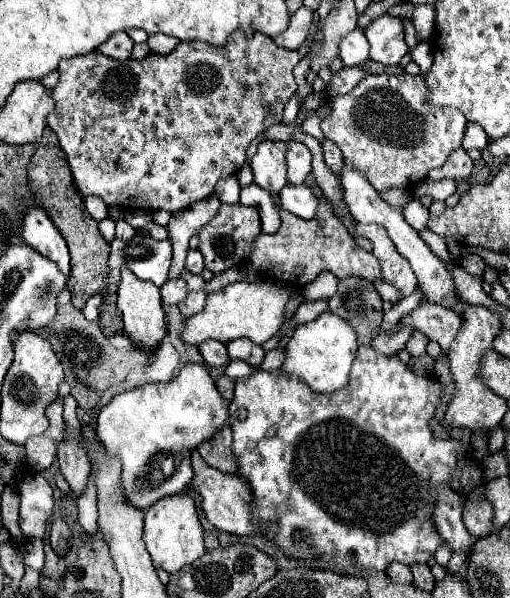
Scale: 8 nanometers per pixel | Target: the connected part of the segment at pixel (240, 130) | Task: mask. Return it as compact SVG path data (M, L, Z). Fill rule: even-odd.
M244 31L232 33L232 37L228 37L228 43L222 47L212 47L204 41L180 41L178 47L168 55L150 53L140 61L130 59L130 63L120 63L120 61L114 61L98 51L92 51L86 55L78 55L78 57L70 57L70 59L60 61L60 67L58 67L60 81L52 89L52 97L56 101L56 111L52 115L48 115L48 125L58 135L60 147L66 151L66 157L68 157L68 163L70 163L70 169L74 175L74 185L82 197L98 195L104 199L106 205L122 205L122 207L146 209L146 211L166 209L170 213L176 213L176 211L190 207L192 203L196 203L200 199L210 197L214 193L214 185L218 179L234 175L244 165L246 149L258 137L258 133L264 133L270 125L282 121L284 105L288 103L288 99L294 95L294 91L298 87L296 79L292 75L292 69L296 67L296 63L300 59L302 59L300 51L280 49L280 45L276 45L270 37L264 37L260 33L246 35Z

